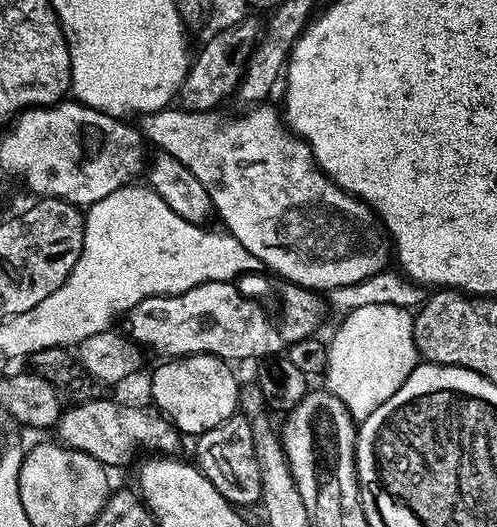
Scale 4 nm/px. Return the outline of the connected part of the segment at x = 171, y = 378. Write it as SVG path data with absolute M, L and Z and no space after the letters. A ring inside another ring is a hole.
M183 356L169 358L153 372L149 392L153 395L156 411L165 416L177 431L190 432L193 438L219 426L238 411L239 383L237 376L224 359L217 356Z

